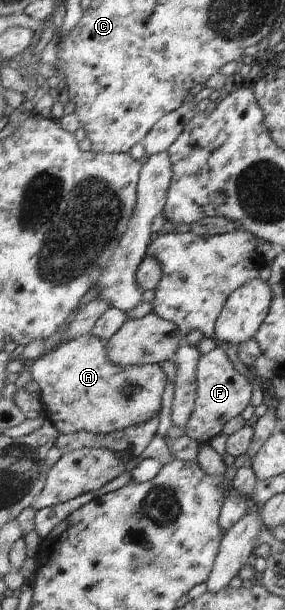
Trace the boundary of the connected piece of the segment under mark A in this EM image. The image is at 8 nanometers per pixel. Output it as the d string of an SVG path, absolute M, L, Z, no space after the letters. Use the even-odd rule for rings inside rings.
M93 333L58 345L48 353L44 352L34 362L30 372L32 379L40 387L47 419L54 422L61 434L73 434L82 430L97 434L112 434L127 430L129 427L143 426L158 418L158 413L162 409L162 395L169 381L158 364L122 367L120 364L112 363L109 358L109 340L100 339ZM129 386L132 389L131 394L127 393Z

